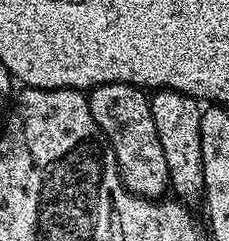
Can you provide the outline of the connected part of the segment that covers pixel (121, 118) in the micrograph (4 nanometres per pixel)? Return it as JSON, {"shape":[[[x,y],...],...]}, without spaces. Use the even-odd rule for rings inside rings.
{"shape":[[[111,82],[92,87],[87,91],[87,96],[90,112],[100,131],[107,136],[108,144],[116,157],[122,184],[139,198],[163,199],[170,190],[168,169],[166,155],[162,152],[162,144],[154,128],[149,95],[139,86]]]}

